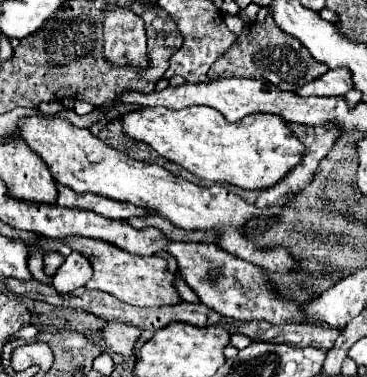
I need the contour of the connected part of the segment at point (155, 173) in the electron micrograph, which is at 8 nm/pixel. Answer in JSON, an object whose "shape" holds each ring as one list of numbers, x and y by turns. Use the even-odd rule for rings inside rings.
{"shape":[[29,115,19,119,17,127,21,139,49,165,51,175,57,183,71,187,75,193,95,193,115,201,127,201,137,207,145,207,149,211,157,211,161,217,169,219,173,225,183,229,217,229,219,231,219,247,261,267,277,273,299,271,297,261,283,249,259,249,245,235,241,235,241,227,247,219,253,217,253,205,245,203,235,193,229,193,221,185,199,187,185,179,179,179,165,171,159,165,135,161,125,153,115,151,113,147,99,141,91,135,89,129,79,129,67,119,51,117,51,115]]}

